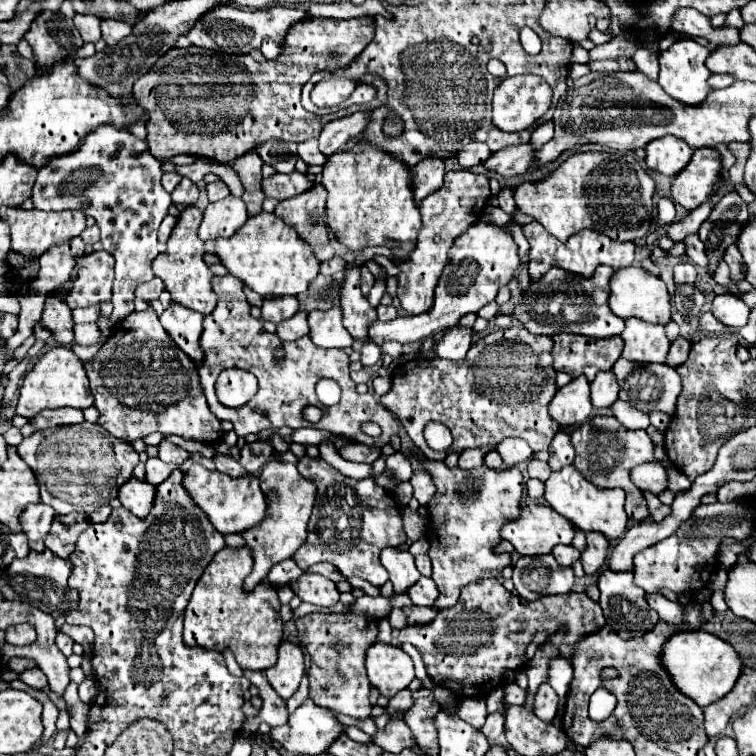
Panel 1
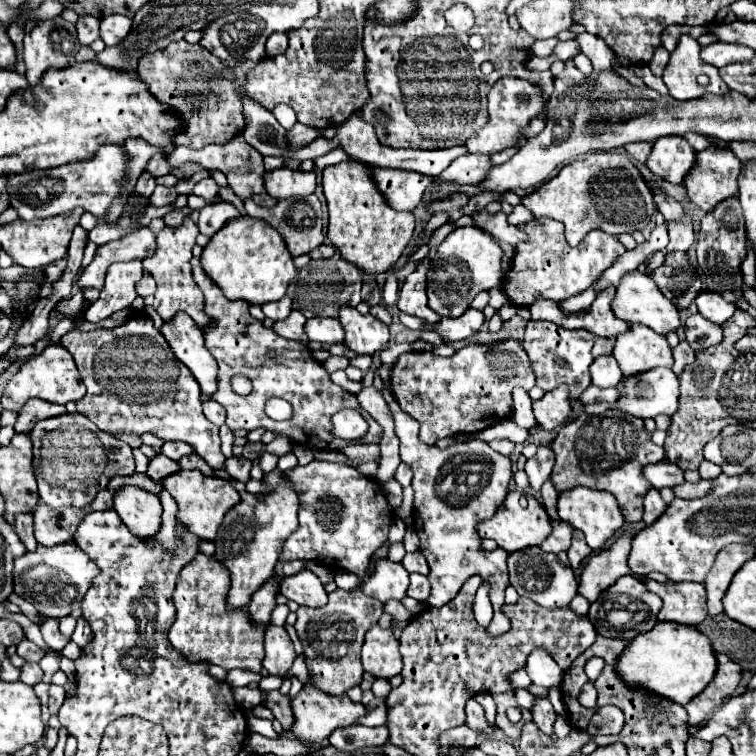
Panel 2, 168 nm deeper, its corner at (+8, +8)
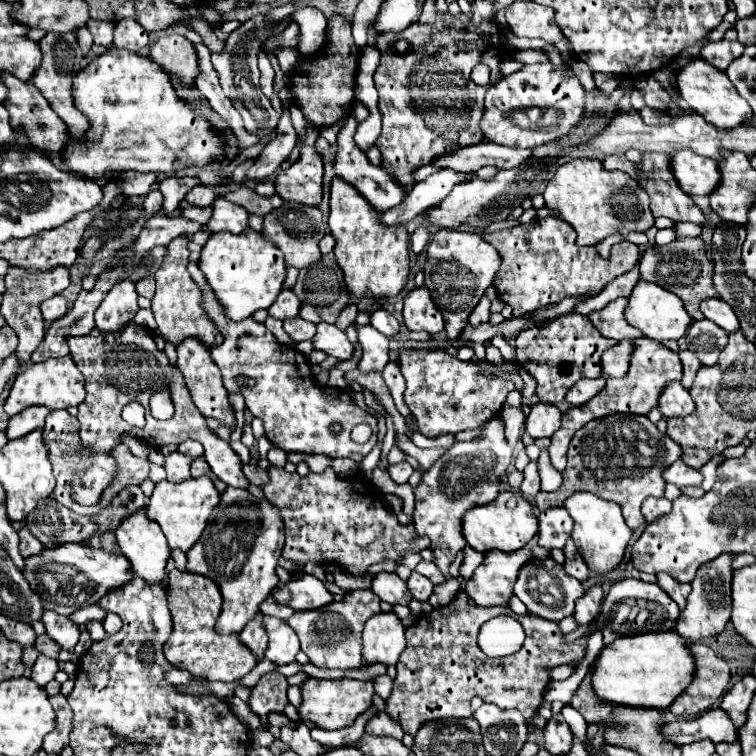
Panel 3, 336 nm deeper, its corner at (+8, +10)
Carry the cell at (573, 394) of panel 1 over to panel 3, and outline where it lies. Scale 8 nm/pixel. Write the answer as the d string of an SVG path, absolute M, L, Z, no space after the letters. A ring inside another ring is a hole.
M531 404L531 414L525 424L525 432L531 438L547 438L561 426L563 412L555 404Z

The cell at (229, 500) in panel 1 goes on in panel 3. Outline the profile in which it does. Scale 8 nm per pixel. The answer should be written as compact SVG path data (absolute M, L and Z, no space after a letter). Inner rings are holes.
M209 476L189 478L183 482L161 480L155 484L153 496L147 504L147 514L159 522L171 548L181 548L183 552L187 552L203 534L207 520L209 520L209 514L219 504L219 500L221 500L221 492L215 488L215 484L211 482Z

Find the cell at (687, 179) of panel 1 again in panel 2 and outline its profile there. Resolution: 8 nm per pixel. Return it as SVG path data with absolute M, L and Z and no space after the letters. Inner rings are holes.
M709 146L697 152L697 166L685 180L687 194L693 204L701 206L705 212L715 210L715 206L727 198L737 196L737 178L743 164L729 148Z

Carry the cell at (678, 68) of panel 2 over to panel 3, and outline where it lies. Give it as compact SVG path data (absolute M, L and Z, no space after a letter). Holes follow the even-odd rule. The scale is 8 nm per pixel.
M691 58L687 62L687 66L683 66L677 72L677 92L685 98L685 102L697 114L701 114L707 122L711 122L711 124L715 124L719 128L733 128L737 124L743 124L743 120L747 116L753 116L751 106L735 92L735 86L725 76L725 72L721 72L715 66L711 66L703 58Z

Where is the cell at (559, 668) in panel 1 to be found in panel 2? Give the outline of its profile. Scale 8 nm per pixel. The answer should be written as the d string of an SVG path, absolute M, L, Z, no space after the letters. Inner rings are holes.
M551 688L551 690L549 690L549 700L551 700L551 704L553 704L555 712L557 712L559 716L567 718L567 708L563 706L563 696L561 696L561 692L559 692L559 690L555 690L555 688Z

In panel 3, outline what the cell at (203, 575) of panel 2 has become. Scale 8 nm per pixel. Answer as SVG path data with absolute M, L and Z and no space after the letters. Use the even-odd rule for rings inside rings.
M167 566L167 600L173 616L173 632L163 646L165 658L181 670L193 676L205 676L207 680L233 682L247 676L257 666L257 656L239 640L237 634L219 634L215 620L221 614L221 590L219 586L195 572L181 572L175 566Z

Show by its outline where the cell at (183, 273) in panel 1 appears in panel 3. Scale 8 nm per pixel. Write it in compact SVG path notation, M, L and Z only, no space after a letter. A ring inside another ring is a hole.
M177 236L175 240L171 240L167 244L167 254L165 254L159 270L155 272L157 290L153 296L151 310L153 310L153 316L157 320L157 332L165 340L179 344L183 338L195 336L195 338L201 338L201 342L205 346L211 346L211 344L219 344L219 340L223 340L223 336L219 334L215 322L203 310L203 306L201 306L203 292L199 290L199 286L195 284L195 280L187 272L187 262L189 262L187 244L189 244L189 240L191 240L189 236Z

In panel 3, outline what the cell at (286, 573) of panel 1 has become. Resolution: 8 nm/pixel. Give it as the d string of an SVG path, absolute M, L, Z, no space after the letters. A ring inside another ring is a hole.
M257 612L255 618L245 624L239 638L243 640L243 644L247 644L247 648L251 648L251 652L255 652L255 656L259 660L263 658L263 648L267 648L267 632L263 626L263 612Z

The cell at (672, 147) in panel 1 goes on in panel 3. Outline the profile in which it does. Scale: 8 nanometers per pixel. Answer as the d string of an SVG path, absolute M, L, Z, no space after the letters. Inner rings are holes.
M689 148L671 152L671 172L679 188L687 194L711 194L711 188L719 184L717 162L699 156Z

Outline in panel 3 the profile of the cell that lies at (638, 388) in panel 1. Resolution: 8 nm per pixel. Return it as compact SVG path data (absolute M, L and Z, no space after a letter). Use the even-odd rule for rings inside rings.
M673 380L663 388L663 392L657 400L657 408L667 418L671 418L671 416L685 418L695 410L695 402L691 400L689 392L677 380Z

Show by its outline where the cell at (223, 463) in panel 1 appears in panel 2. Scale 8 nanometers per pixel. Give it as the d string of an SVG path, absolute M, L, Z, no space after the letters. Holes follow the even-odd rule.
M231 456L225 462L225 470L239 482L247 482L249 480L249 472L251 472L251 462L243 456Z

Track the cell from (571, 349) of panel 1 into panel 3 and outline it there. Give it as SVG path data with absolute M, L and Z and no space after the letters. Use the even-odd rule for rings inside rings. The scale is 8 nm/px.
M567 314L551 320L549 324L537 328L529 328L519 332L515 346L517 346L517 360L519 364L537 380L537 396L541 402L557 404L565 400L575 382L581 378L599 378L601 376L601 354L611 348L615 340L609 340L597 332L597 328L581 314Z

